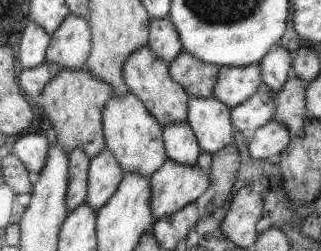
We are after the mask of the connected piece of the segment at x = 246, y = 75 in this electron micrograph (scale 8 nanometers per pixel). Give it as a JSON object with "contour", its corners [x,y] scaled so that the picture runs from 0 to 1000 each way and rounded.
{"contour":[[[804,255],[751,267],[685,263],[660,378],[720,434],[729,418],[773,398],[810,347],[810,331]]]}

